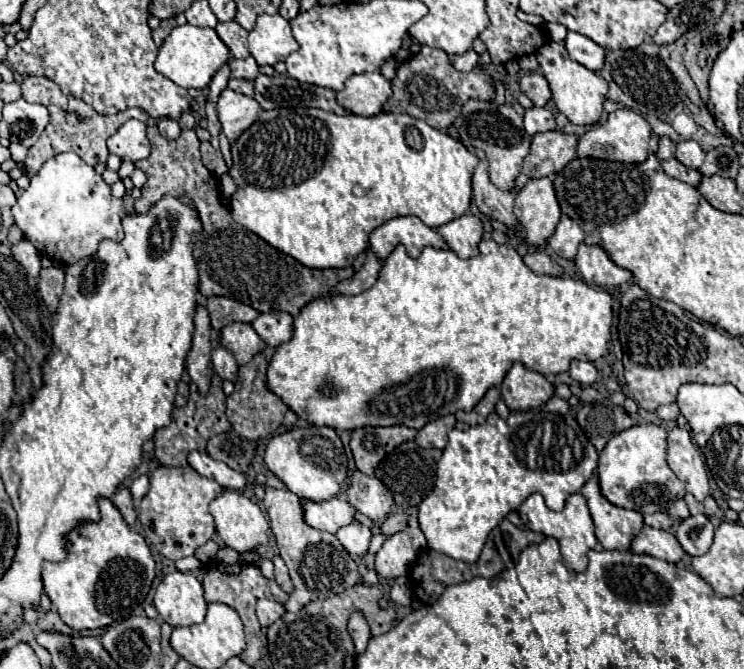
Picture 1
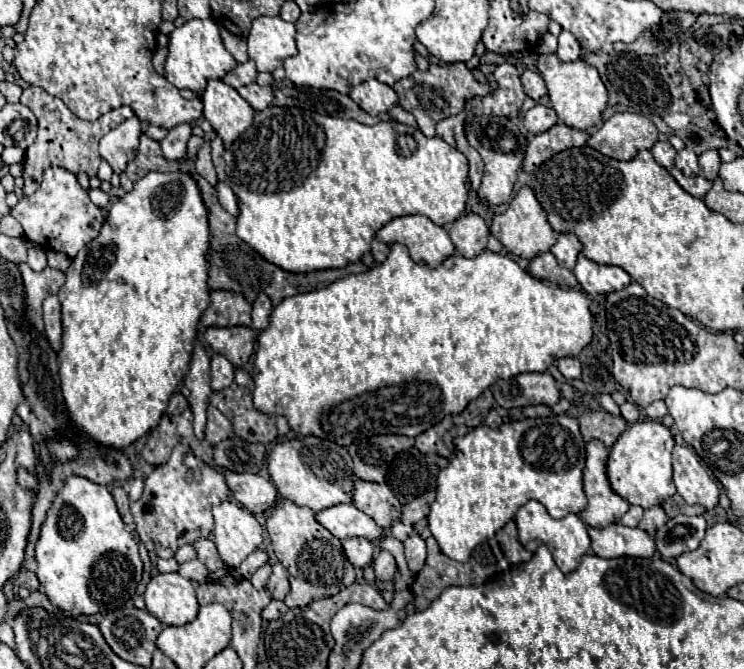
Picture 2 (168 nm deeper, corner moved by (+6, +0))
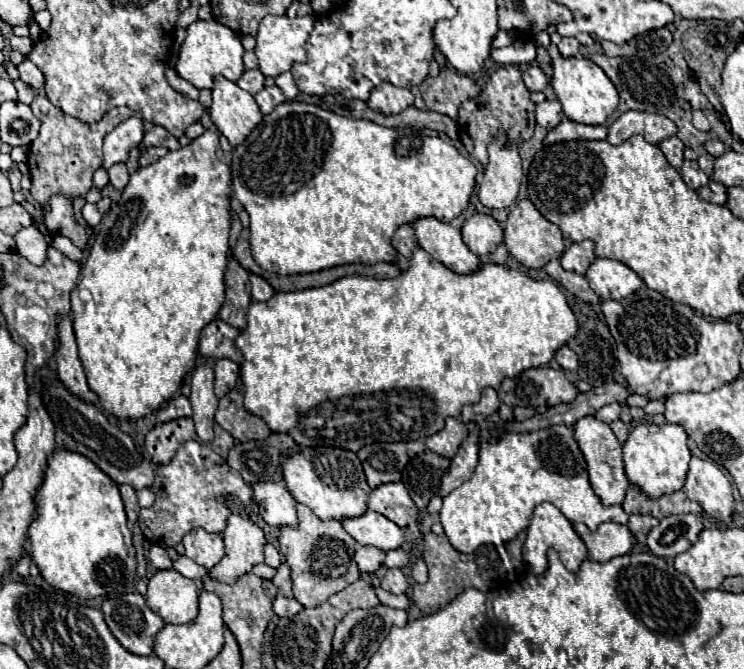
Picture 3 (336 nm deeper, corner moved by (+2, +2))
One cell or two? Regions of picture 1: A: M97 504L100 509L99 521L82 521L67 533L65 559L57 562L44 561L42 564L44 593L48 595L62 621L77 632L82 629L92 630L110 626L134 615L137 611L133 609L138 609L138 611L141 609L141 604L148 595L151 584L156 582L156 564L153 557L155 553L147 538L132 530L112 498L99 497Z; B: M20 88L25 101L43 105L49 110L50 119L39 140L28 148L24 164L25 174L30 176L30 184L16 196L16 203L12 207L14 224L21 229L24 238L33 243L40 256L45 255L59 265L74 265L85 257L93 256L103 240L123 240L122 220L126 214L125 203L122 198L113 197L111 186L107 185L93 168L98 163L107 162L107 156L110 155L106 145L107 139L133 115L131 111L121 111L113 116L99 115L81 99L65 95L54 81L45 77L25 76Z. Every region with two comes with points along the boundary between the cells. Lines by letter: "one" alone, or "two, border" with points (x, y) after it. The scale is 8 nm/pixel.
A: one
B: two, border (93, 167), (78, 154), (65, 151), (51, 156), (36, 173), (30, 176)

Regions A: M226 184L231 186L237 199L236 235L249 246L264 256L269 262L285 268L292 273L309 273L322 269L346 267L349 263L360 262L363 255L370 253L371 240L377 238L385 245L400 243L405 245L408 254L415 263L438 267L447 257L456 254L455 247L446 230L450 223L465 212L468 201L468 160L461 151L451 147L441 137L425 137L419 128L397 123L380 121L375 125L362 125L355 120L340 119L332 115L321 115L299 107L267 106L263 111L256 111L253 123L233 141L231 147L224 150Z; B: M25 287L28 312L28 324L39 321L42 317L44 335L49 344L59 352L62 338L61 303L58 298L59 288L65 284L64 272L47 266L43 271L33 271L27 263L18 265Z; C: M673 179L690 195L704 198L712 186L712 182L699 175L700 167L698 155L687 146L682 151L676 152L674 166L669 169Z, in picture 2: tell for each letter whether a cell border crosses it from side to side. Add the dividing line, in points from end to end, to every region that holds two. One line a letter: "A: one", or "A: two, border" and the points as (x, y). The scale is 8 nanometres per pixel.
A: two, border (446, 227), (436, 224), (423, 214), (403, 214), (391, 218), (375, 236)
B: two, border (57, 294), (50, 293), (44, 298), (41, 303), (42, 316)
C: two, border (673, 166), (676, 166), (684, 174), (698, 174)

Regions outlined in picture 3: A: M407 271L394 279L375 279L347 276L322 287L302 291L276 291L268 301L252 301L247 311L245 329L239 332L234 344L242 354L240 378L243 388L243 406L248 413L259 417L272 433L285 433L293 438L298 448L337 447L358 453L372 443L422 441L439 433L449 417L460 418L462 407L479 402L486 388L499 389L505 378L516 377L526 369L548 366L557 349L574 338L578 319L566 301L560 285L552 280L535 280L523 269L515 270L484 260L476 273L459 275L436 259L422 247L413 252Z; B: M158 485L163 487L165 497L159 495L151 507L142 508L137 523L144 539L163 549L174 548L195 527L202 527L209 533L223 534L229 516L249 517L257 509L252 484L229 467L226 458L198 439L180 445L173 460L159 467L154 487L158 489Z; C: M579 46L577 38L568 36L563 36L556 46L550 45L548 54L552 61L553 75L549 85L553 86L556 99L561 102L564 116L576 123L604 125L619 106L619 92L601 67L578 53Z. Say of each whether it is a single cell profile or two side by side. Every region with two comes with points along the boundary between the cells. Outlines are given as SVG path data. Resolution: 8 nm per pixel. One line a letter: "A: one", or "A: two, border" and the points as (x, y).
A: one
B: one
C: two, border (556, 46), (558, 52), (565, 57), (578, 53)

